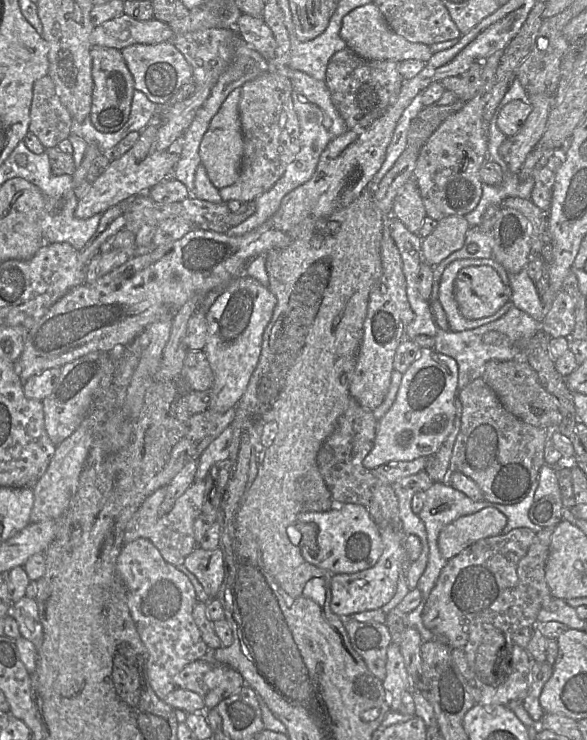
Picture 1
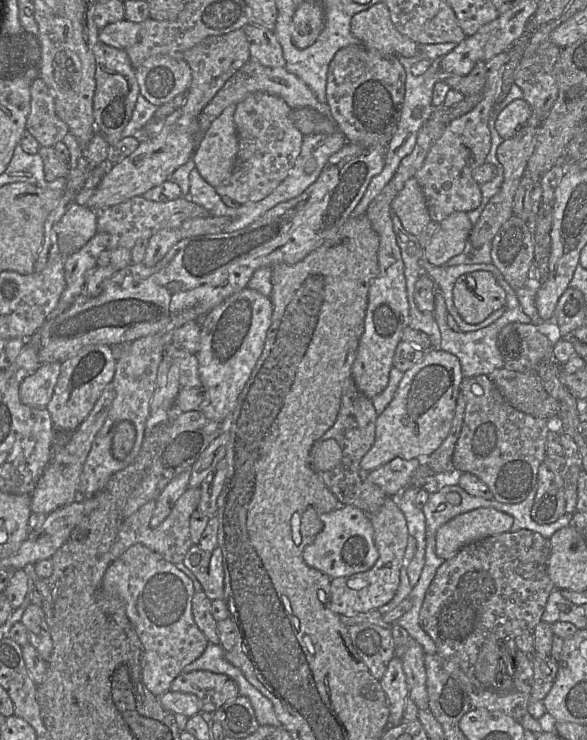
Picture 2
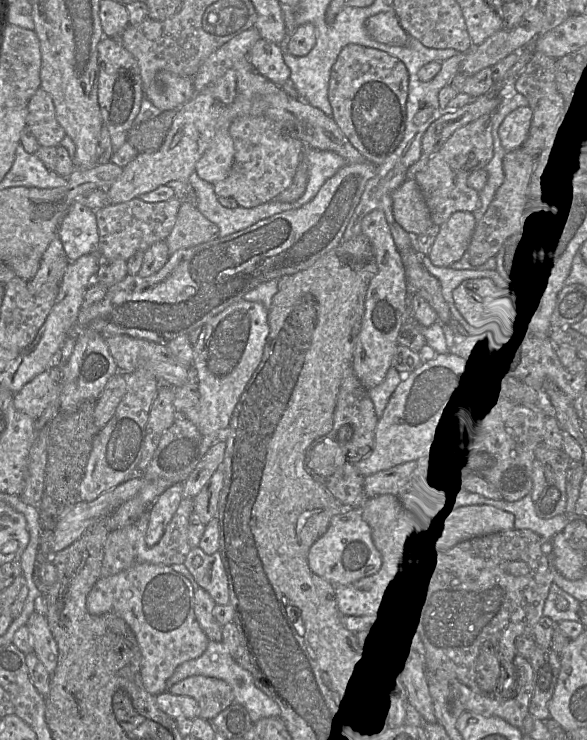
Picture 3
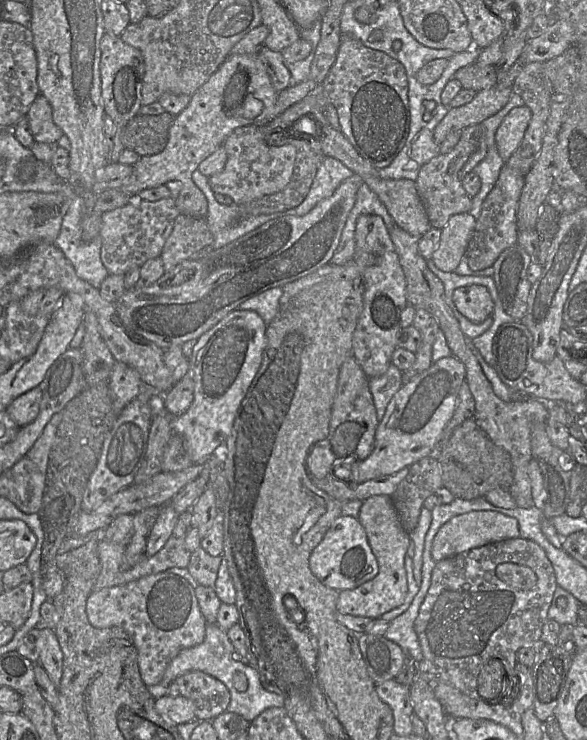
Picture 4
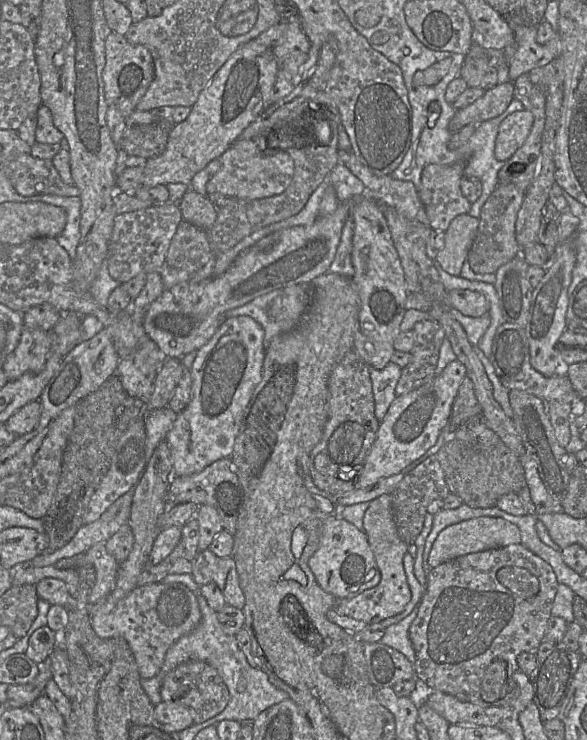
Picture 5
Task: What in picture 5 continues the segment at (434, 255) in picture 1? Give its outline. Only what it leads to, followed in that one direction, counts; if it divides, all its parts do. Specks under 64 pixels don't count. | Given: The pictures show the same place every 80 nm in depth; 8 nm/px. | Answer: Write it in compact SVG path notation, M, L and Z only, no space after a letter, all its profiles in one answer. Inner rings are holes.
M461 214L451 221L445 231L445 245L435 259L445 272L460 276L478 225L479 219L470 214Z

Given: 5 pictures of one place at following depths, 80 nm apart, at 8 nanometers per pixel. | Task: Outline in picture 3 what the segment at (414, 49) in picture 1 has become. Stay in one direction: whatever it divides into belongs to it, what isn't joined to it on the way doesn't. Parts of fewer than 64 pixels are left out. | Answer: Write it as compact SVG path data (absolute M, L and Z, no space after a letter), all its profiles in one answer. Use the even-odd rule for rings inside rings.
M393 10L369 17L365 27L372 39L383 44L402 47L408 41L409 35L400 26Z

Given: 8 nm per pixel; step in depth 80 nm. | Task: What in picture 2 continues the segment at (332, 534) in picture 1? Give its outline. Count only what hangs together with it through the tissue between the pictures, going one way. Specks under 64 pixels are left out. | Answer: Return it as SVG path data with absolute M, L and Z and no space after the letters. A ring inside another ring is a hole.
M340 505L337 509L320 515L322 530L315 540L306 546L303 558L306 564L331 579L365 572L372 568L379 558L374 542L374 529L370 516L351 505Z

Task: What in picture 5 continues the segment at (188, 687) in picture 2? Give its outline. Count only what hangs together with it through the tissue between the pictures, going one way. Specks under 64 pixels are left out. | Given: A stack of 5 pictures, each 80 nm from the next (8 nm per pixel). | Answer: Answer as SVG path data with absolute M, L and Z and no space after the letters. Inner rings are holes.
M188 661L176 666L163 678L161 699L186 707L194 724L201 724L221 713L229 702L229 691L217 670L201 661Z

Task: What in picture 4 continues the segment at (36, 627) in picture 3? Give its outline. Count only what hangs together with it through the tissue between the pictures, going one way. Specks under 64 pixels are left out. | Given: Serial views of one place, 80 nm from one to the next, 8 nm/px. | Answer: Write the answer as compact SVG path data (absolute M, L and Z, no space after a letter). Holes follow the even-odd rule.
M40 625L36 648L39 653L38 663L58 688L63 674L63 653L54 630Z

